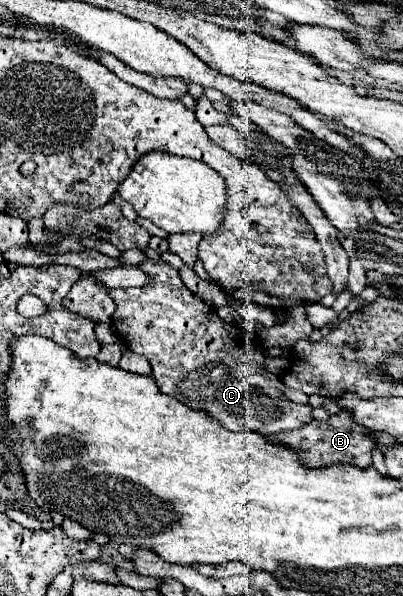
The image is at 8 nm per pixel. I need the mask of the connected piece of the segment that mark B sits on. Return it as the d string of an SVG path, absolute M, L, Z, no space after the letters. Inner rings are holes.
M341 410L337 416L331 416L325 422L311 420L307 426L301 426L291 432L281 432L279 436L271 436L271 442L283 442L291 448L295 448L301 456L301 460L307 466L329 466L333 462L343 462L343 464L357 464L361 468L367 468L371 464L371 448L373 440L367 434L367 430L351 420L347 416L347 410Z

